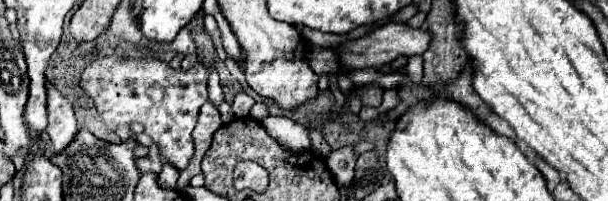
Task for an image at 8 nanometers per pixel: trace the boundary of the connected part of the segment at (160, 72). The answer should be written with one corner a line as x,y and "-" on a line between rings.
103,57
93,61
81,75
81,87
95,99
105,125
115,131
121,125
141,123
157,143
161,159
183,171
193,157
193,127
199,107
207,101
207,69
197,63
189,71
173,69
155,59

